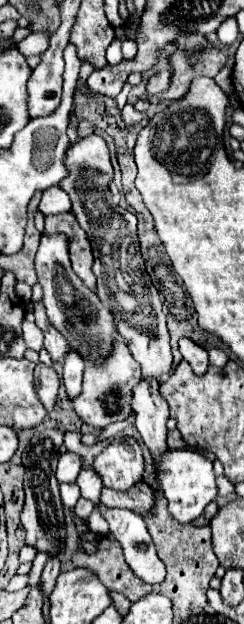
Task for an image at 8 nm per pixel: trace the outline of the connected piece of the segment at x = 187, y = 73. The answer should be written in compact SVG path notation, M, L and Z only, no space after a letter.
M188 34L174 42L176 50L170 56L172 78L170 88L162 92L160 100L178 100L188 92L192 78L196 76L210 76L214 78L218 70L224 66L226 56L220 48L216 48L206 36L202 34Z

